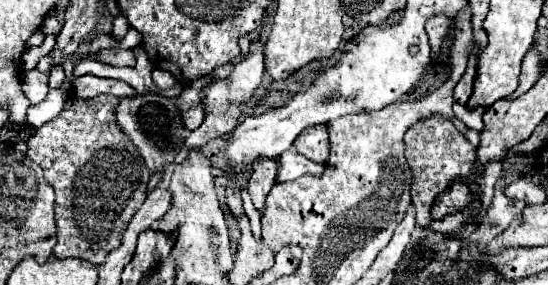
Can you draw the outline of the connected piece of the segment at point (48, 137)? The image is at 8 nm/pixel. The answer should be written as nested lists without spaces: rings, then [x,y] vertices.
[[[70,94],[64,102],[62,112],[46,122],[44,126],[36,128],[36,132],[28,140],[26,156],[38,162],[44,168],[46,180],[52,184],[56,192],[56,228],[58,228],[58,244],[54,246],[56,258],[82,258],[92,262],[94,266],[104,264],[106,256],[122,244],[122,234],[130,218],[140,210],[142,202],[146,200],[148,192],[148,178],[150,170],[144,164],[138,148],[126,138],[120,124],[116,122],[116,96],[94,96],[82,100]]]

